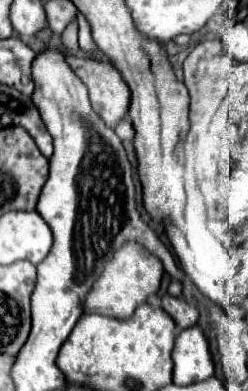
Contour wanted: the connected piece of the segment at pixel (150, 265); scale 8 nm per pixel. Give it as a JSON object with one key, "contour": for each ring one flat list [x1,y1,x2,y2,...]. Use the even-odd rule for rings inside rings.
{"contour":[[127,242,121,250,115,252,111,262,105,266,103,274,93,284,91,292,87,292,87,300,83,302,83,312,87,314,91,310,93,314,127,320,133,316,133,312,139,304,145,304,147,296,157,294,161,276,163,276,163,266,161,266,159,258,149,254,143,246,139,246,135,242]]}

